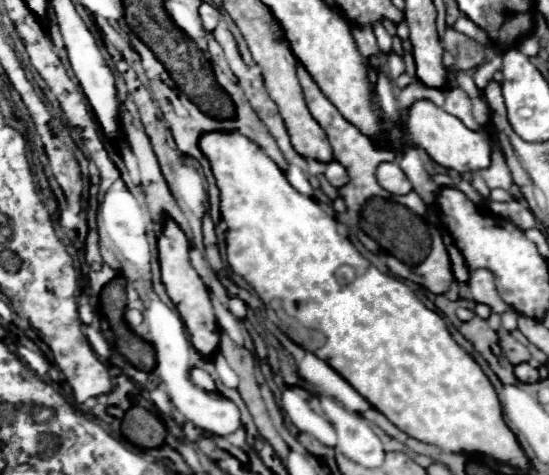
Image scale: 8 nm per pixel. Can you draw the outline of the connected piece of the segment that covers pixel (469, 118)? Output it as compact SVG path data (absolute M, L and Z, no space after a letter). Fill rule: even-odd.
M451 88L445 92L445 104L443 104L443 110L453 114L455 118L461 118L461 122L472 131L479 131L481 126L473 120L473 114L471 114L471 98L467 96L465 90L461 88Z

